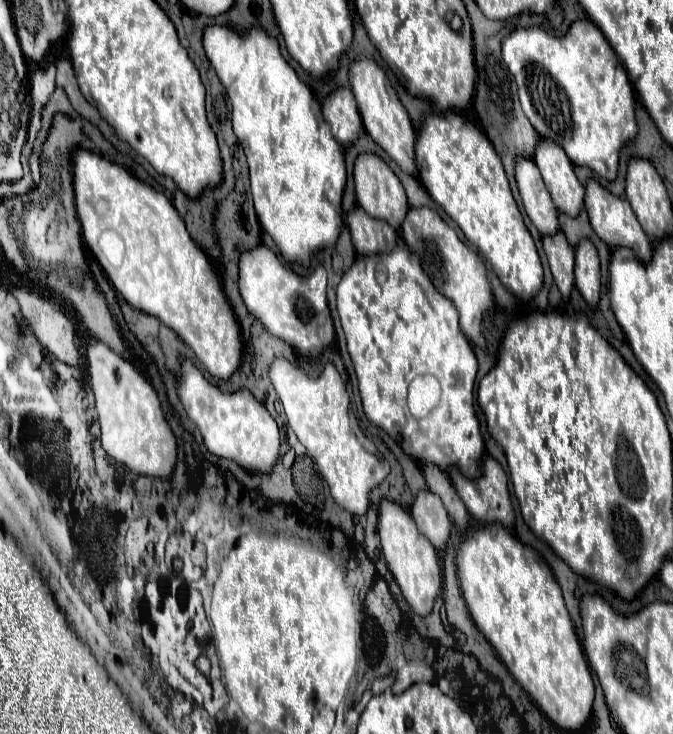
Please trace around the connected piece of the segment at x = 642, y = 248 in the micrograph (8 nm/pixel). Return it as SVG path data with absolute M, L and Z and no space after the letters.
M588 179L586 183L586 199L584 199L588 217L590 217L590 225L594 229L594 233L610 247L628 247L632 251L636 251L636 255L642 259L642 263L648 263L652 257L652 245L650 239L646 237L646 233L642 233L642 227L638 225L634 211L630 209L630 203L622 197L612 195L610 191L606 191L598 181Z

